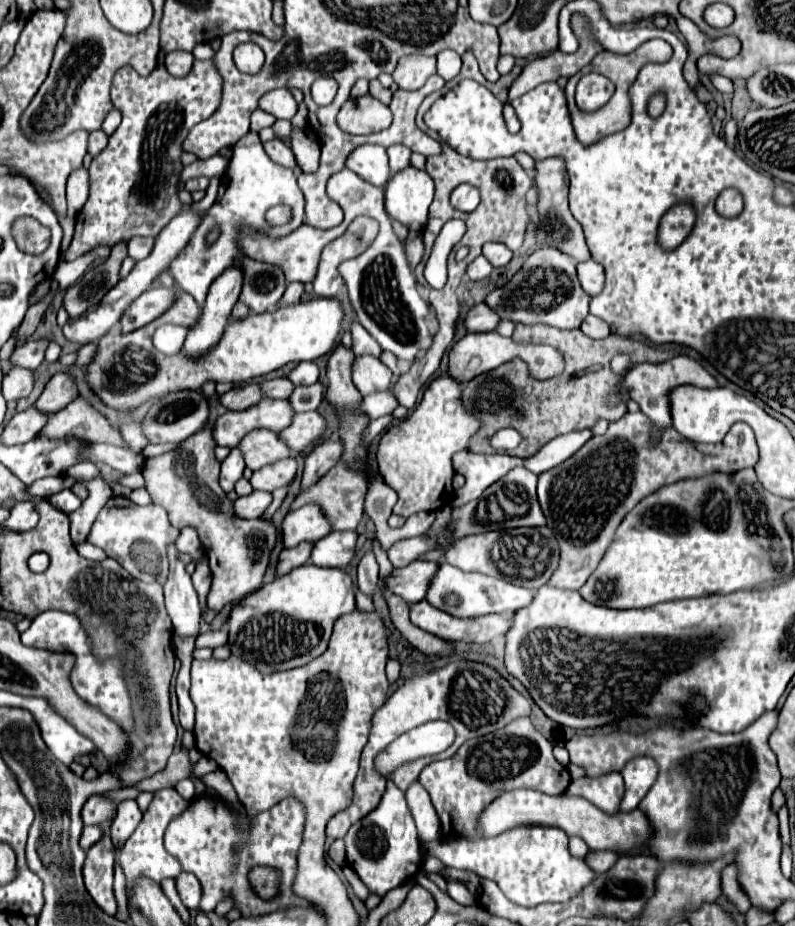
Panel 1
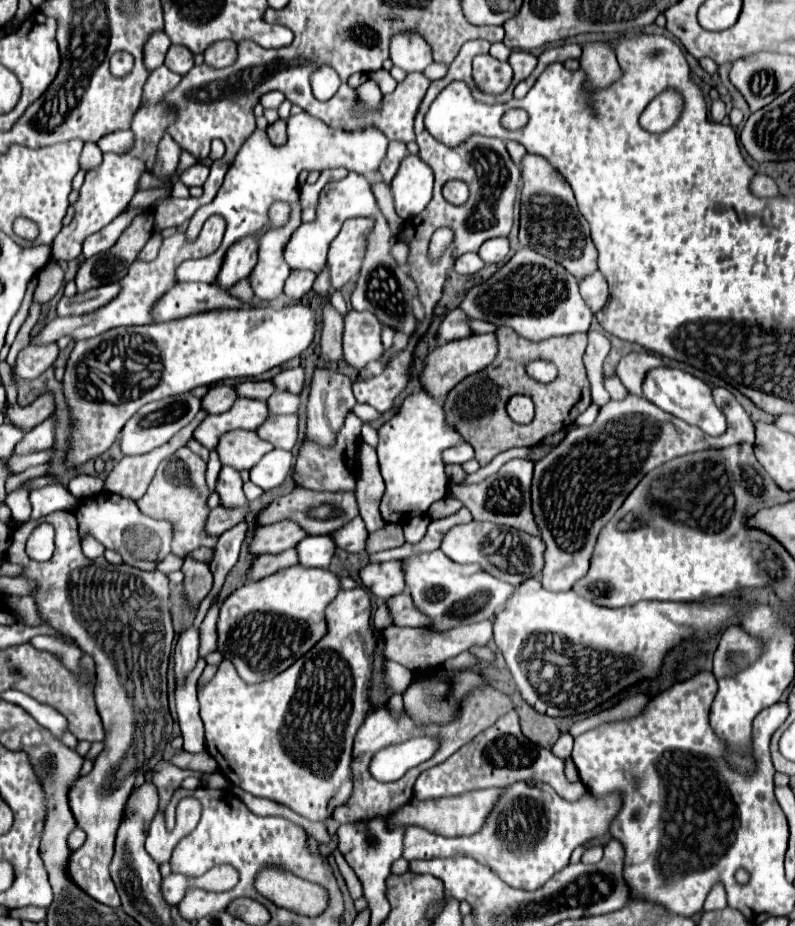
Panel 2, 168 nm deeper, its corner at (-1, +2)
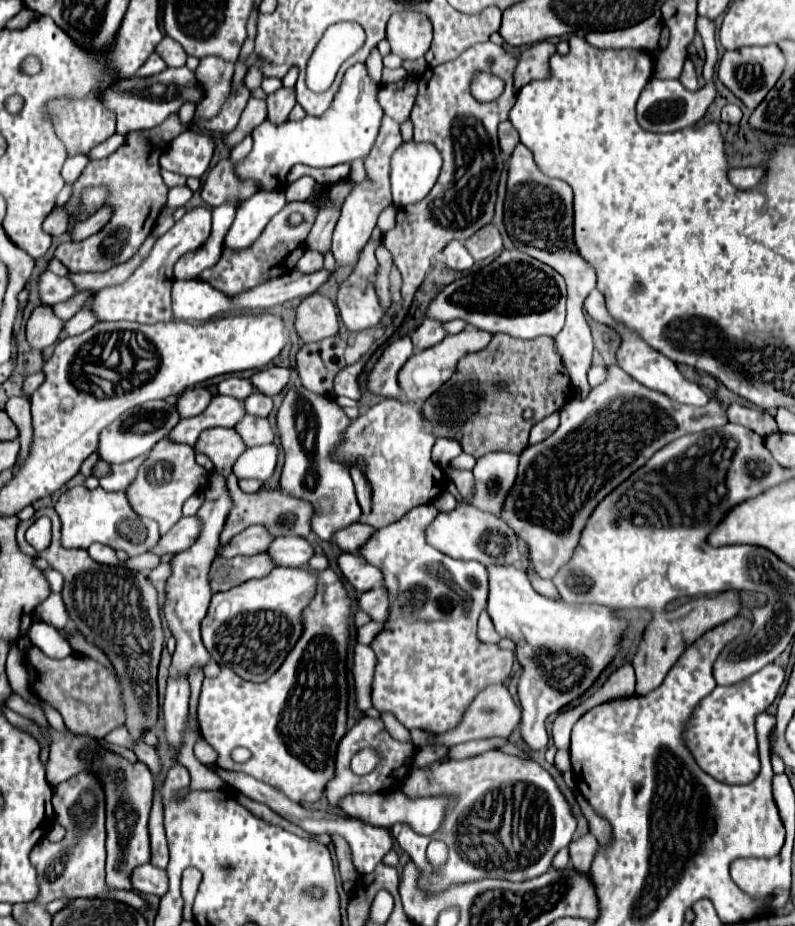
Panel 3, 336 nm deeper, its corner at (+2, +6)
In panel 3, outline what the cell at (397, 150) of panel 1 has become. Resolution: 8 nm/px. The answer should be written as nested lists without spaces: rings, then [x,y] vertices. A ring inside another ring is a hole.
[[[383,116],[381,120],[381,128],[377,134],[377,140],[373,144],[373,152],[369,152],[369,156],[365,156],[365,170],[367,170],[367,178],[363,182],[357,182],[353,186],[353,192],[349,192],[349,196],[345,198],[345,204],[341,208],[341,216],[339,222],[335,226],[333,232],[333,240],[331,240],[331,250],[333,256],[337,260],[337,264],[341,264],[341,268],[351,268],[357,258],[359,252],[363,250],[363,246],[367,244],[379,214],[383,212],[383,208],[387,208],[391,204],[391,190],[389,190],[389,162],[393,152],[403,144],[401,140],[401,132],[399,132],[399,124],[395,120],[389,120],[389,116]]]

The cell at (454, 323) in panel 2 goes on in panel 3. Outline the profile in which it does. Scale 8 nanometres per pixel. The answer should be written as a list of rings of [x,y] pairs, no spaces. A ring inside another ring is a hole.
[[[425,320],[425,322],[411,334],[411,340],[413,340],[413,346],[415,346],[417,350],[425,350],[425,348],[431,348],[431,346],[439,344],[445,336],[447,336],[447,334],[445,334],[441,322],[437,322],[437,320]]]

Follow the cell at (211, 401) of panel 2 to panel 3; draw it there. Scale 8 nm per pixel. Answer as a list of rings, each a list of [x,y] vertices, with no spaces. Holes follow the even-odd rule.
[[[189,388],[177,398],[177,410],[181,412],[181,418],[193,418],[201,414],[209,402],[211,394],[207,388]]]

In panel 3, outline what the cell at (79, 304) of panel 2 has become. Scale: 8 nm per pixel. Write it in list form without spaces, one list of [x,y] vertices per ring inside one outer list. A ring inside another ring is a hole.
[[[43,272],[39,276],[39,282],[37,282],[37,288],[39,288],[39,298],[43,304],[57,304],[57,302],[63,302],[67,298],[71,298],[77,290],[75,286],[67,280],[67,278],[61,278],[61,276],[55,276],[53,272]]]

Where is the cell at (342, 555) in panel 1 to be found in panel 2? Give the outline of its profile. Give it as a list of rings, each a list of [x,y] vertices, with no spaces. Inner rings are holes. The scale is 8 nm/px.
[[[306,536],[298,546],[298,556],[302,566],[320,566],[328,568],[332,556],[336,554],[336,542],[332,536]]]

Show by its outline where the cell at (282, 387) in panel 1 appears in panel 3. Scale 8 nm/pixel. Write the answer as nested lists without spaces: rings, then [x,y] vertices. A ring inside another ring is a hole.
[[[227,378],[217,384],[217,394],[227,394],[237,400],[245,400],[253,392],[253,386],[249,380],[243,378]]]

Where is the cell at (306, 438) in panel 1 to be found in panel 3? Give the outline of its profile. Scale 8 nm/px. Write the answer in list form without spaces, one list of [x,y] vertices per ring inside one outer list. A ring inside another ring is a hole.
[[[245,416],[241,422],[235,424],[235,432],[241,436],[241,440],[245,440],[245,446],[261,446],[275,440],[273,428],[267,418]]]

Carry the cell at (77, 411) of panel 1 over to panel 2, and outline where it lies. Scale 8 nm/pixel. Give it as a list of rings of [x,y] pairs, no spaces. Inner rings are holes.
[[[56,416],[44,420],[42,424],[34,426],[26,436],[16,444],[14,454],[32,454],[38,450],[48,450],[54,446],[54,428],[56,428]]]

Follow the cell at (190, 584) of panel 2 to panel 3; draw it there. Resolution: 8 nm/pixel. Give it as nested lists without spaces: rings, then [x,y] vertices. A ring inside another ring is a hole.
[[[211,472],[209,484],[205,490],[205,502],[197,510],[197,518],[203,522],[201,524],[201,536],[193,542],[191,548],[187,548],[181,554],[175,554],[171,558],[171,576],[165,580],[165,604],[163,604],[163,614],[169,624],[169,630],[173,632],[173,638],[177,640],[177,648],[169,666],[169,678],[173,676],[189,676],[191,668],[205,668],[205,664],[211,660],[209,652],[205,650],[201,642],[201,620],[207,614],[209,602],[211,602],[211,588],[207,580],[209,566],[213,558],[217,556],[219,548],[219,534],[225,526],[225,518],[231,510],[231,500],[229,500],[229,490],[225,488],[225,478],[219,474]]]

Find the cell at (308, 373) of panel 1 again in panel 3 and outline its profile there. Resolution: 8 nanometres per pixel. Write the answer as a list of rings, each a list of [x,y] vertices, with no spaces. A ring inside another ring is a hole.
[[[271,366],[271,368],[265,368],[261,372],[255,372],[249,380],[251,380],[255,390],[263,392],[265,396],[275,396],[275,394],[279,394],[287,386],[289,374],[291,374],[289,368]]]

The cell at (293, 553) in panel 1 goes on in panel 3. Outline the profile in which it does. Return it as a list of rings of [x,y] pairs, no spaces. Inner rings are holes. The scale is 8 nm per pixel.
[[[255,554],[255,556],[235,556],[235,558],[221,558],[217,556],[209,568],[209,586],[213,592],[231,590],[251,578],[263,578],[271,572],[273,560],[269,554]]]

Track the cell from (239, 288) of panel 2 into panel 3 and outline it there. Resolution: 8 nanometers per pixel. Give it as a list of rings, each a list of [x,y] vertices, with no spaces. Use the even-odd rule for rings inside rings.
[[[287,202],[285,208],[277,212],[277,216],[273,216],[273,220],[265,226],[265,232],[261,232],[253,248],[245,248],[245,252],[229,252],[229,248],[223,248],[221,260],[213,268],[201,272],[199,280],[209,280],[209,284],[213,284],[213,288],[217,288],[219,292],[229,292],[229,296],[237,296],[237,292],[245,292],[249,288],[255,288],[257,284],[263,284],[265,280],[271,280],[273,276],[281,276],[281,272],[291,272],[297,260],[307,250],[307,236],[315,222],[315,214],[317,210],[307,202]],[[293,212],[303,214],[303,222],[299,226],[289,226],[287,222],[287,216]],[[281,262],[285,262],[285,270],[273,270]]]

